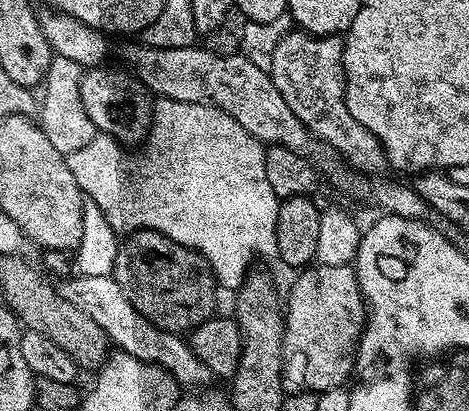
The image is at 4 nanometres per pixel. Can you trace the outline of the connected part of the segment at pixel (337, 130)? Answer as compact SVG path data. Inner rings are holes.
M301 29L287 30L282 36L280 45L276 45L276 53L272 53L272 65L268 72L270 79L280 89L280 97L288 101L292 113L300 117L303 125L310 130L315 140L323 139L332 150L338 151L342 159L347 159L349 166L355 172L363 176L374 177L387 170L386 150L382 143L352 113L348 111L346 104L346 71L342 68L342 44L343 40L336 35L310 35Z

